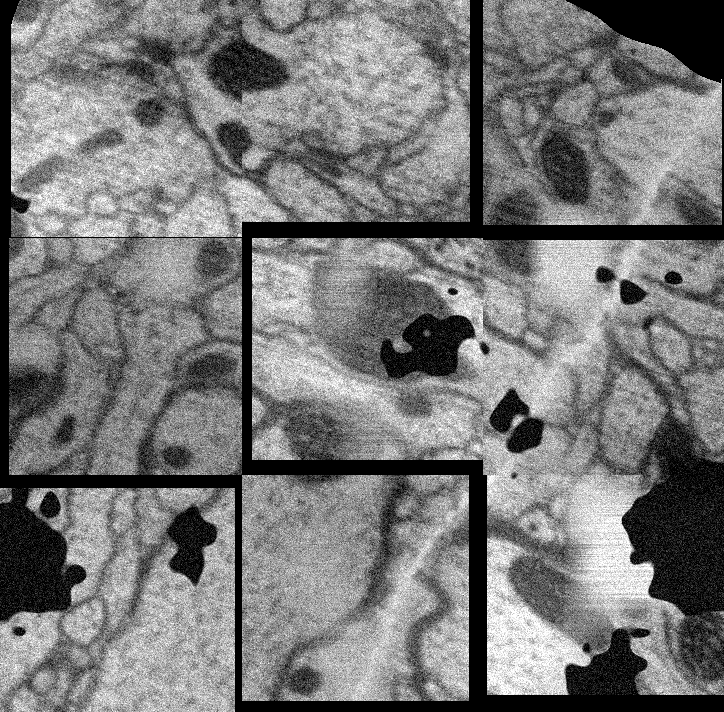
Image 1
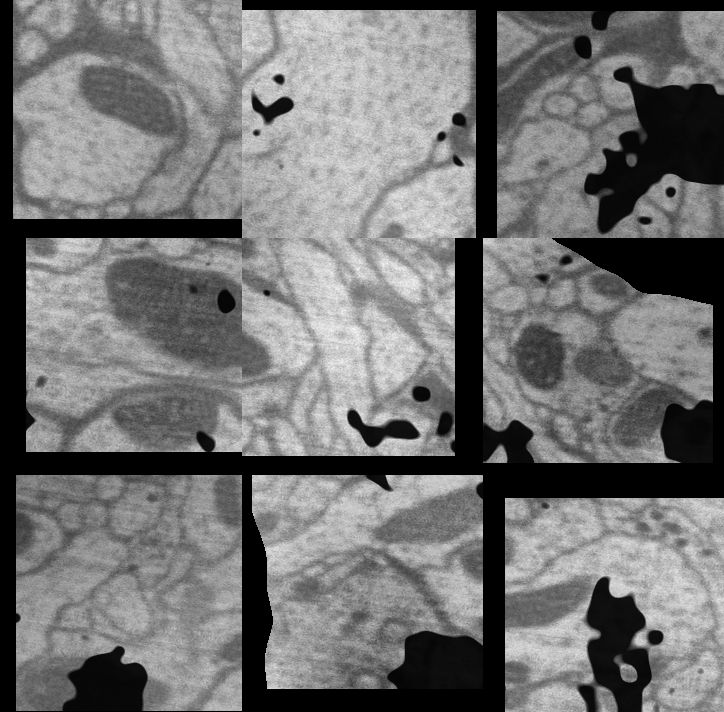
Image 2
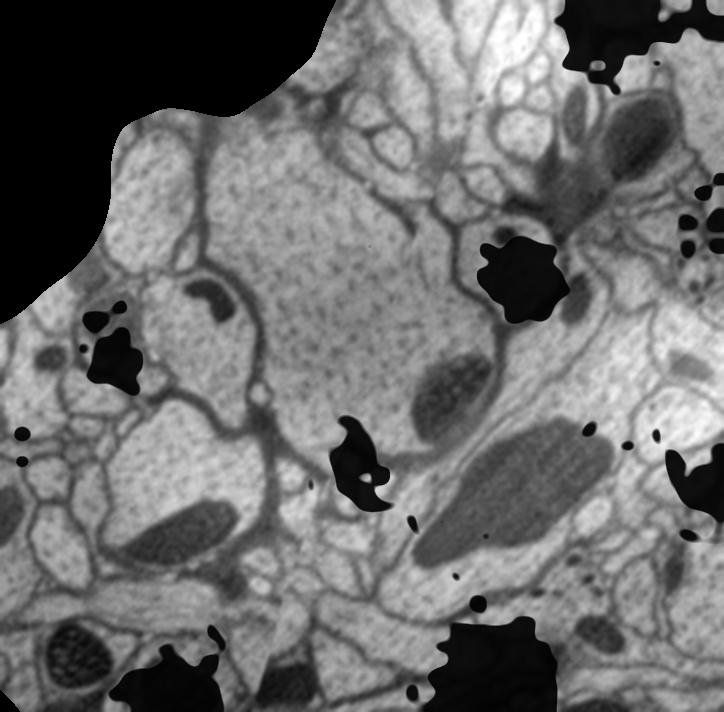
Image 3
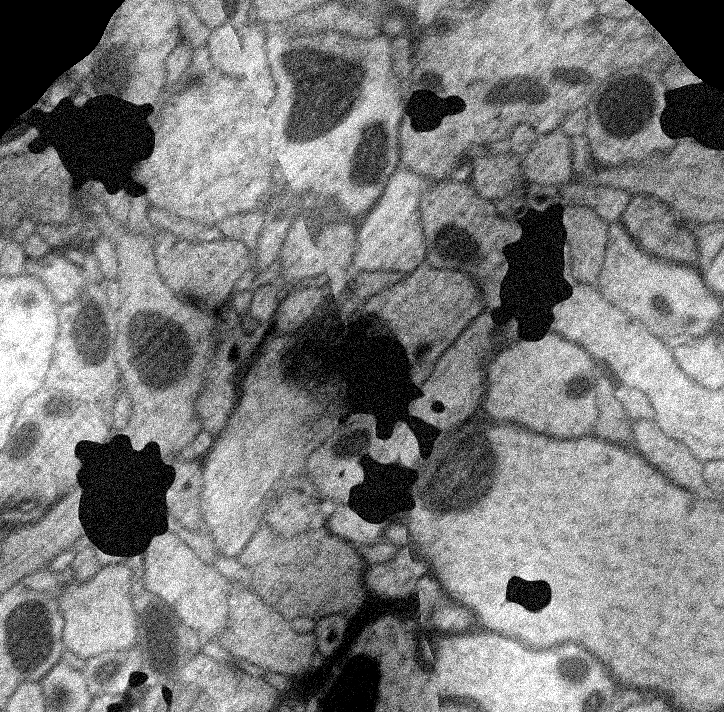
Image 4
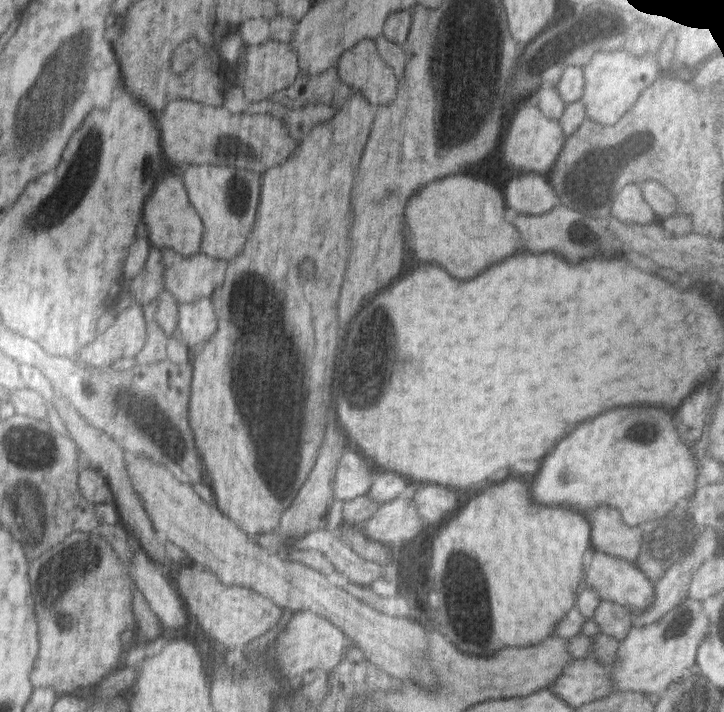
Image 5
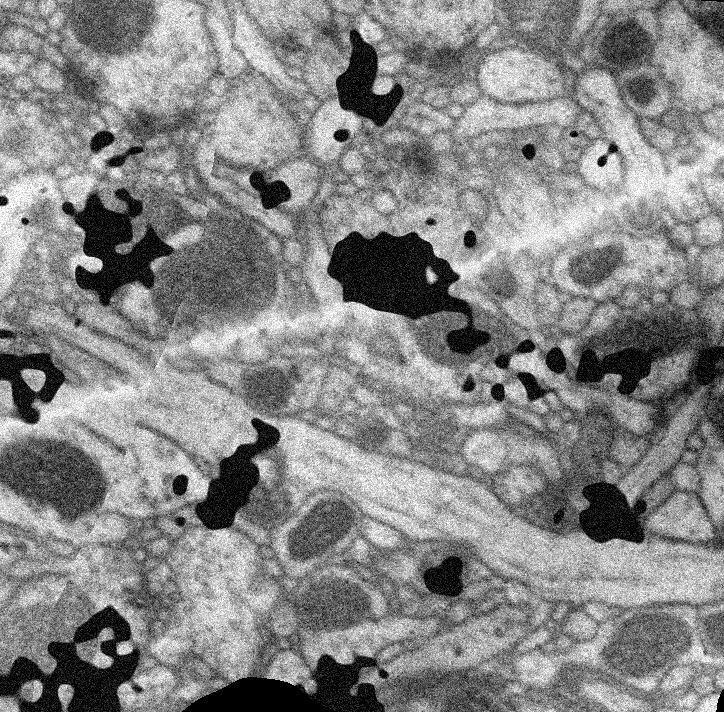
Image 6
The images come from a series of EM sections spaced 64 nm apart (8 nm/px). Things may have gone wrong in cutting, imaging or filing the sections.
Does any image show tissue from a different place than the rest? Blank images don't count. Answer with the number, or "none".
6

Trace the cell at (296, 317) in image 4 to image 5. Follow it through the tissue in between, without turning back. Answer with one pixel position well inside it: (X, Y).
(196, 322)

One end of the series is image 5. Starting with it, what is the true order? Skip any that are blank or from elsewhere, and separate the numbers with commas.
5, 2, 3, 1, 4

